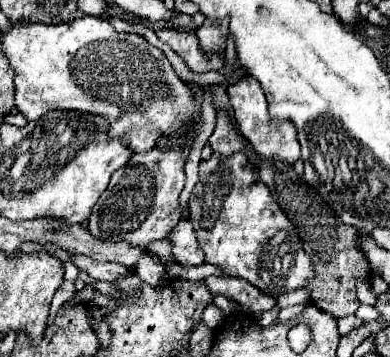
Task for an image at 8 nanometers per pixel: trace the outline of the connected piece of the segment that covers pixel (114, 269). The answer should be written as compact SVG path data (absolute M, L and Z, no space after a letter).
M69 252L71 254L71 262L81 270L87 272L91 278L95 280L105 280L105 282L113 282L119 276L125 276L129 270L121 264L115 262L97 262L97 260L89 260L89 256L77 256L77 252Z

